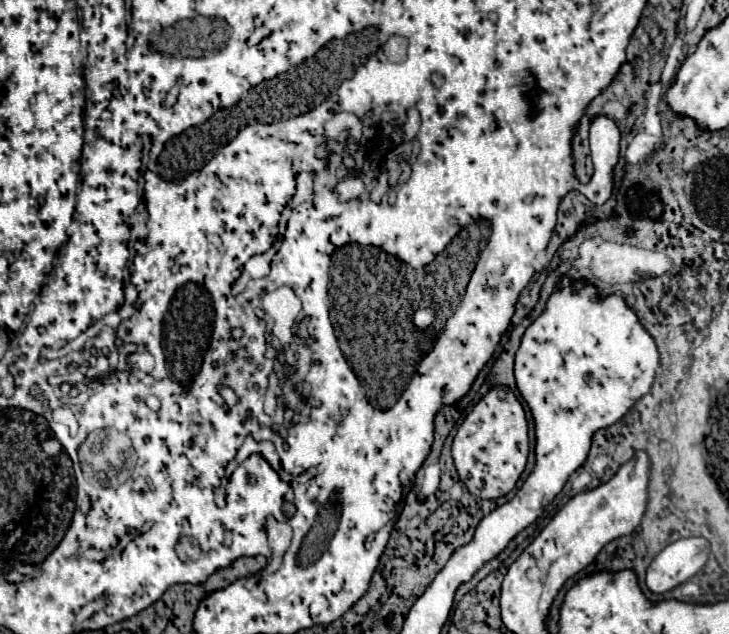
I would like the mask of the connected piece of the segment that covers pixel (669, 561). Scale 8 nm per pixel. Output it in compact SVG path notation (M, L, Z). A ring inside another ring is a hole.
M701 536L683 538L661 550L647 568L647 588L665 594L693 578L707 562L709 542Z

